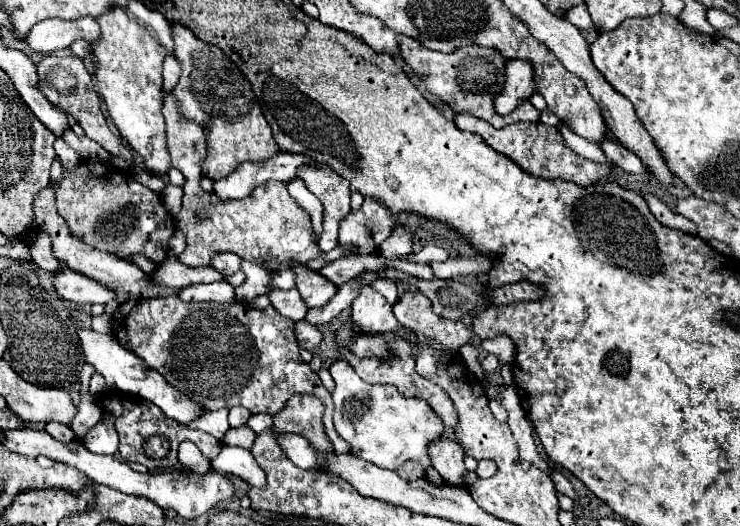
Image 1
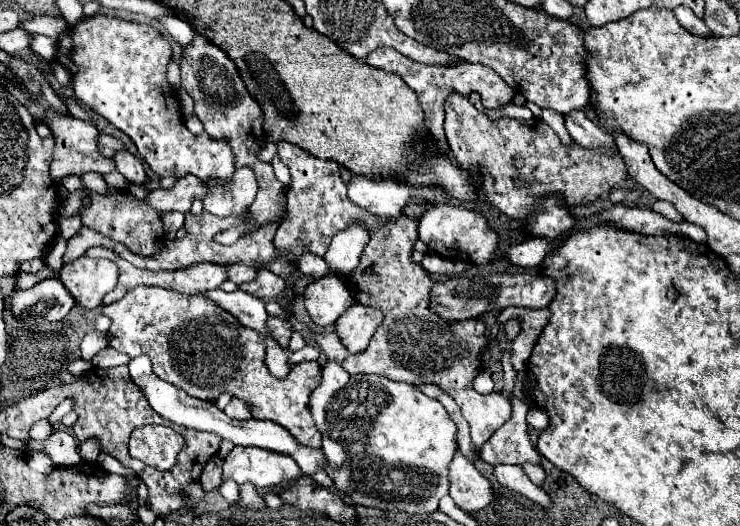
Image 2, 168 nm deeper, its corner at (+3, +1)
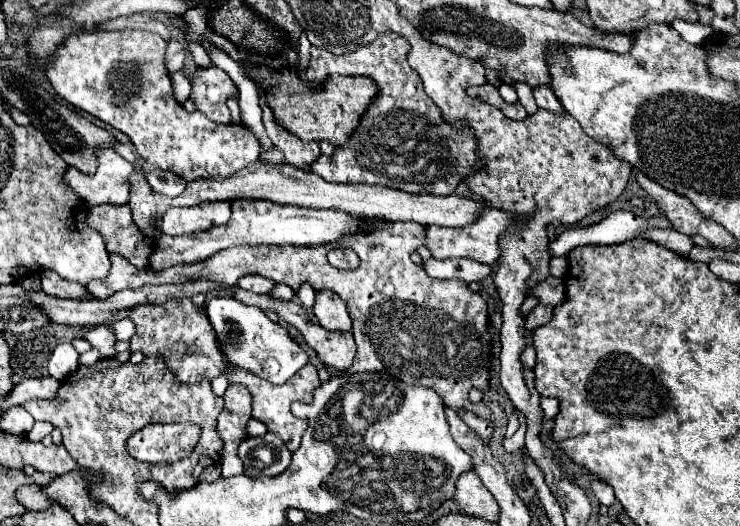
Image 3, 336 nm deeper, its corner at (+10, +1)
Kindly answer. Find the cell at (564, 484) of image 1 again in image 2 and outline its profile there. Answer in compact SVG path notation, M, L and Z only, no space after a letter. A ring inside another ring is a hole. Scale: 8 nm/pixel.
M519 398L513 400L513 416L481 446L481 460L485 464L525 464L533 462L539 464L541 456L531 446L527 436L527 416L529 406L523 404Z

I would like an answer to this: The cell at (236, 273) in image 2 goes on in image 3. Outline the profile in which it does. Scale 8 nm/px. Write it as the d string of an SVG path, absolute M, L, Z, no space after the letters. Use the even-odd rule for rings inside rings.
M242 276L236 286L244 288L244 290L250 290L250 292L256 292L256 294L266 294L266 292L272 290L274 282L264 278L264 276Z

